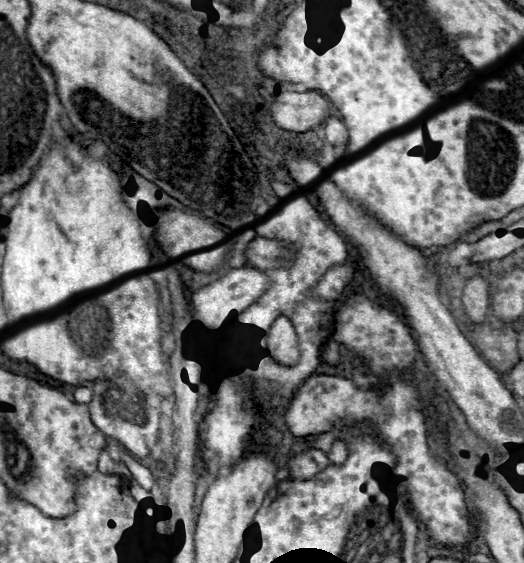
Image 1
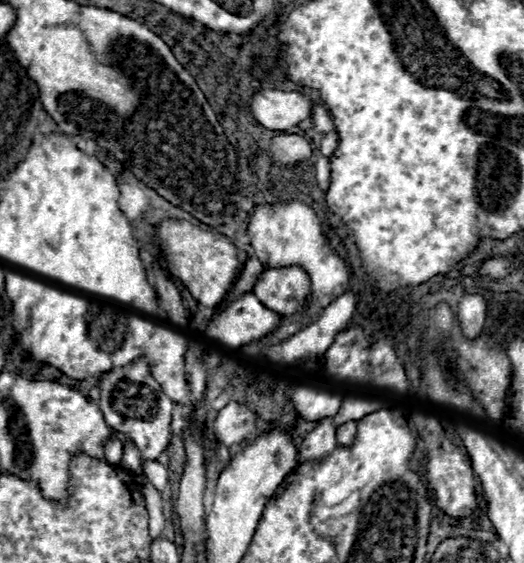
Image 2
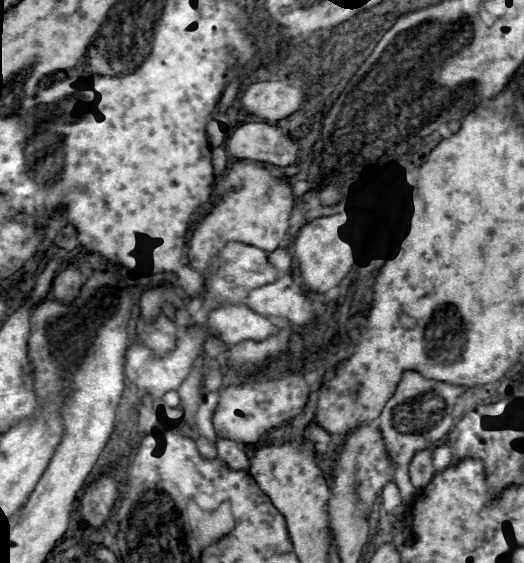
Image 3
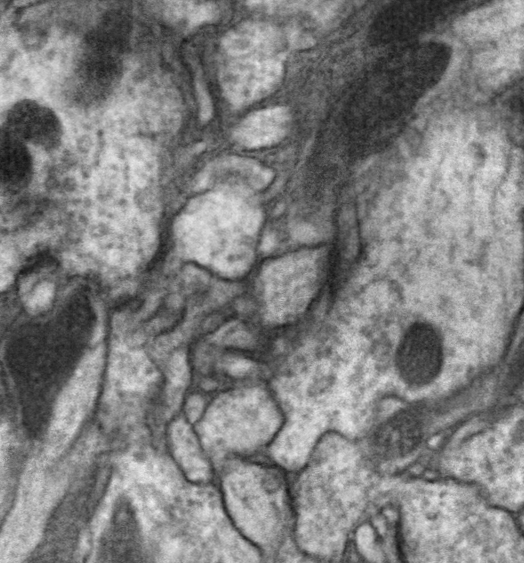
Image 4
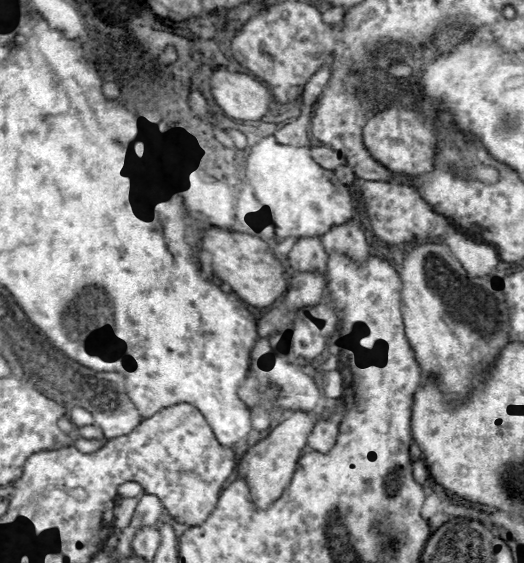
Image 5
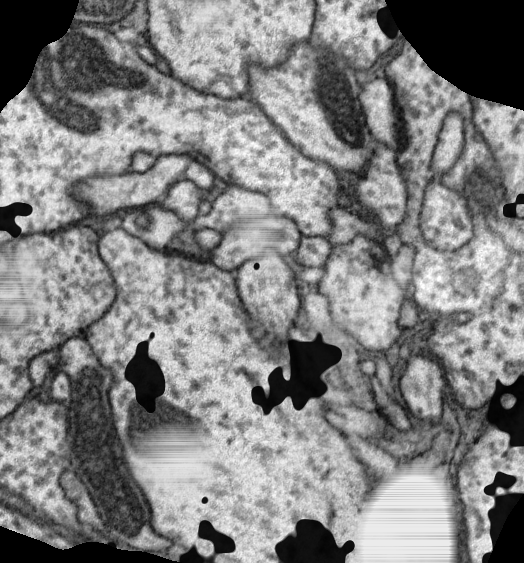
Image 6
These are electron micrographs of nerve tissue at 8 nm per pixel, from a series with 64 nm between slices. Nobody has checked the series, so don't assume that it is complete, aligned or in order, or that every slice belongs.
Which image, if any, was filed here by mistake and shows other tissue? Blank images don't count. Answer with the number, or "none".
none

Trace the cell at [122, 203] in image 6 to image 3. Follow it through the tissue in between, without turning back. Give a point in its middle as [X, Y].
[285, 473]

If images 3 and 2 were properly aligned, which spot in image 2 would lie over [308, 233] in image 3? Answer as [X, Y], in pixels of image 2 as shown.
[231, 249]

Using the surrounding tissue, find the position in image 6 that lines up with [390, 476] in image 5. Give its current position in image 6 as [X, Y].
[139, 84]

